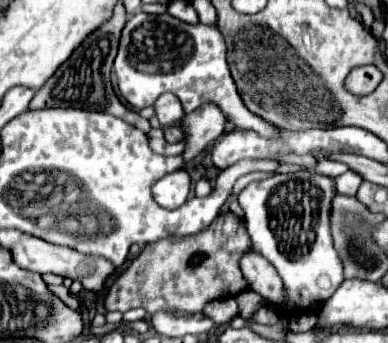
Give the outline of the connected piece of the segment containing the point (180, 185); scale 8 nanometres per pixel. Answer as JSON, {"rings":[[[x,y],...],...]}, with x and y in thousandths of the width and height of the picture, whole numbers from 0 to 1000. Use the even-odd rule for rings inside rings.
{"rings":[[[477,493],[423,510],[392,539],[392,569],[407,598],[423,609],[464,603],[490,563],[490,510]]]}

